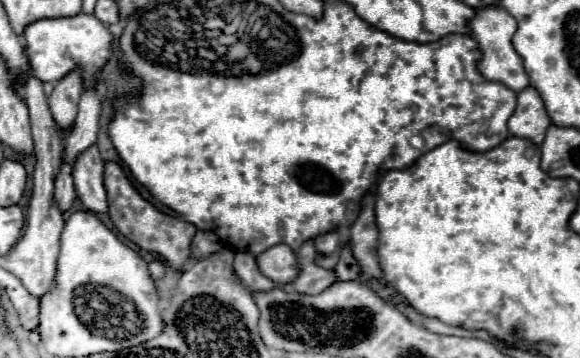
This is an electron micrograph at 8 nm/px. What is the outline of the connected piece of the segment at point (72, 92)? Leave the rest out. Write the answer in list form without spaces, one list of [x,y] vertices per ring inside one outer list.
[[[70,71],[64,79],[54,85],[48,105],[58,129],[70,129],[78,113],[78,101],[82,95],[82,71]]]

